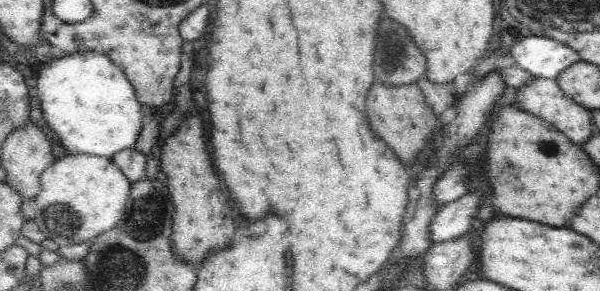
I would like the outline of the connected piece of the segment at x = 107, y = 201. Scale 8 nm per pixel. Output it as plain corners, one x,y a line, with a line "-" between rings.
92,155
66,156
64,159
56,160
42,172
40,181
39,195
34,200
36,203
34,221
46,239
54,241
59,247
91,241
116,227
123,217
131,189
130,181
122,175
113,161

